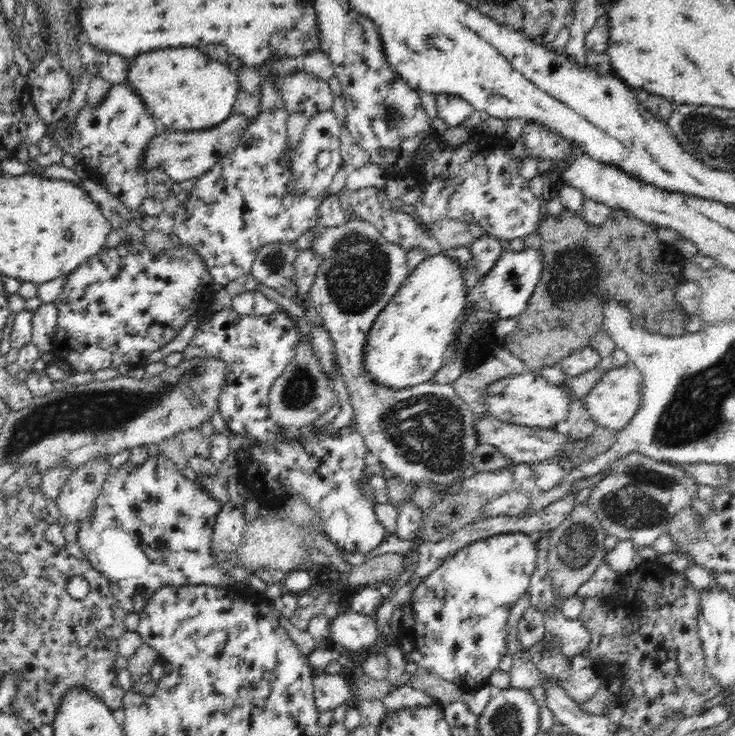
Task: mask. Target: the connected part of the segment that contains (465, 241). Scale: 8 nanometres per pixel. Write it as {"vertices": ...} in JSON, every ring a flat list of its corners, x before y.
{"vertices":[[440,219,426,225,431,235,441,244,443,250,470,247,475,238,470,233,468,223,459,219]]}

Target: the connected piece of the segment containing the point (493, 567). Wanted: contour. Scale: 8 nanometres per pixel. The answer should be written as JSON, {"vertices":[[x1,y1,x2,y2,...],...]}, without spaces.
{"vertices":[[506,532,496,534,472,542,472,544,464,546,464,548,456,551,452,556,445,558,444,562,442,562,434,572,428,574,426,578,416,586,410,602,402,607,402,634,396,638,396,641,406,659,410,662,414,662,414,664,417,664,420,668,427,668,428,670,432,670,432,672,436,672,440,678,457,684,463,690,480,688,480,686,486,685,489,682,489,676,492,676,492,673,498,669,500,660,508,655,508,647,506,647,506,622,508,622,508,617,510,616,510,612,514,604,516,604,516,601,522,597,529,588,529,582,532,573,534,572,537,559,537,538,538,534,536,533,524,534,523,532]]}

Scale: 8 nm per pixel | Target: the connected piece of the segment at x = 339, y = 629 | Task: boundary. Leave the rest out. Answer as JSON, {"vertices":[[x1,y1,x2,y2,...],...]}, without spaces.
{"vertices":[[349,611,334,616,329,622,330,640,349,650,349,653,364,647,379,643,381,633,378,631,379,622,370,615,362,615]]}

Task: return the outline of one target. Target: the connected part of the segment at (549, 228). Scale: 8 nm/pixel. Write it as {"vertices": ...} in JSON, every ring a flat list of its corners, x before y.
{"vertices":[[564,209,559,217,547,214,538,225,542,274,526,310,516,317,518,333,514,342,527,371,538,373,573,352,590,347,590,338,603,327,606,300,600,294,606,292,606,282,604,262,596,262,596,254,616,254,616,246,608,242,608,234,596,238,592,230,604,230,604,224,590,224,580,213,569,209]]}

